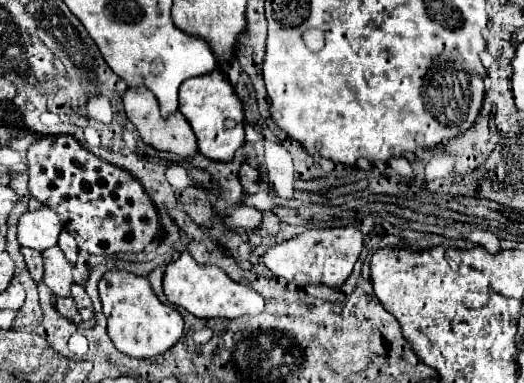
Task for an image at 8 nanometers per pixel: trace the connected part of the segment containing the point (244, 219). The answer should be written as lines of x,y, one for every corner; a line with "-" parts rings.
239,205
239,209
227,213
227,217
223,219
225,227
229,231
237,231
237,233
255,233
261,227
261,211
255,207
245,207

